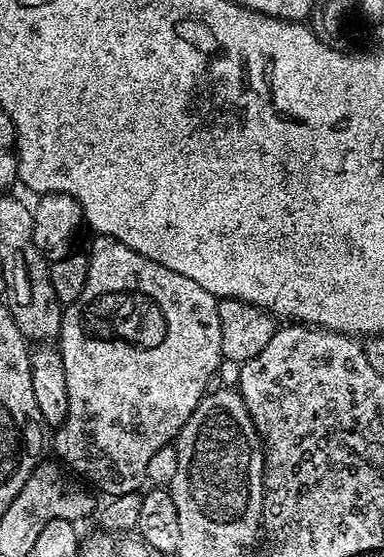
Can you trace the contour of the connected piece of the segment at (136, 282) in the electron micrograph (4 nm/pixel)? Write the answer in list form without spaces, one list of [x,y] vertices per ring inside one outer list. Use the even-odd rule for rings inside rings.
[[[101,236],[93,240],[95,242],[88,249],[88,280],[84,280],[84,292],[80,292],[80,296],[76,296],[76,300],[69,303],[62,312],[60,349],[64,360],[64,380],[68,380],[68,416],[53,431],[54,450],[59,454],[57,457],[75,475],[83,474],[78,476],[85,479],[95,491],[103,490],[106,496],[115,498],[121,494],[135,493],[139,489],[142,473],[149,468],[150,461],[169,442],[171,445],[177,439],[188,416],[192,416],[192,412],[198,407],[198,401],[208,393],[210,377],[217,372],[218,365],[223,365],[220,315],[217,312],[219,299],[200,288],[196,280],[188,280],[188,276],[180,276],[180,272],[172,272],[172,268],[164,268],[164,264],[156,264],[155,261],[148,260],[148,256],[140,256],[140,252],[132,252],[132,248],[128,248],[128,244],[120,244],[120,240]]]

